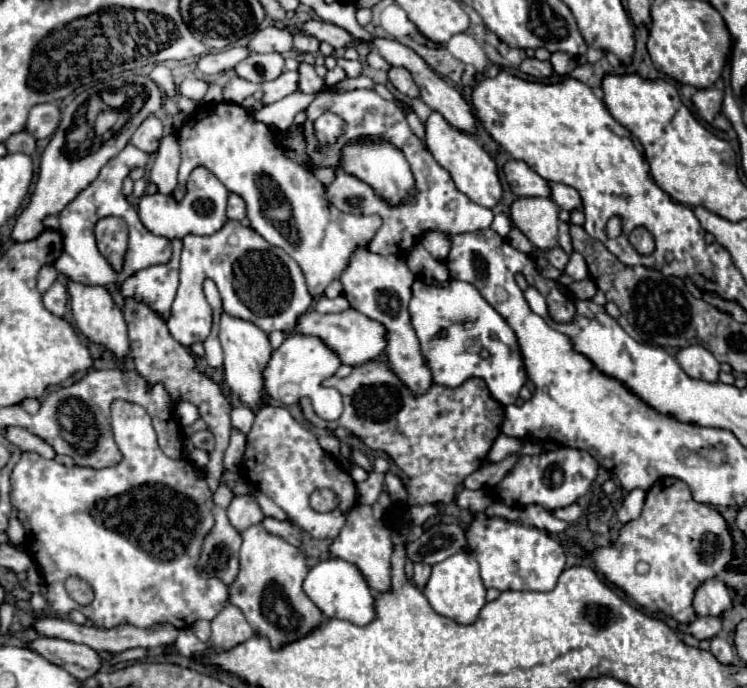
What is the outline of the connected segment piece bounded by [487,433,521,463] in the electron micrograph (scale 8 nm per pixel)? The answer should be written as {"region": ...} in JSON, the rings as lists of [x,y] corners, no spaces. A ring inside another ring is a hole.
{"region":[[[501,433],[501,435],[495,439],[495,443],[493,443],[487,459],[489,459],[491,463],[497,463],[497,461],[505,459],[507,455],[511,455],[511,453],[515,453],[515,451],[519,451],[519,449],[521,449],[521,441],[519,441],[519,439],[513,439],[513,437],[507,437],[507,435]]]}

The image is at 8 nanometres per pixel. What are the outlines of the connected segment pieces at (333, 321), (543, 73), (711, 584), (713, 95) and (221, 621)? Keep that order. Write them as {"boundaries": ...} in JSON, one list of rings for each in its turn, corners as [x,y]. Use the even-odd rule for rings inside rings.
{"boundaries":[[[[347,309],[341,313],[327,313],[327,315],[321,315],[317,311],[309,311],[309,313],[301,315],[301,319],[297,321],[295,333],[313,335],[313,337],[321,339],[341,359],[341,363],[351,365],[351,367],[363,365],[371,359],[377,359],[385,349],[383,327],[377,321],[367,319],[365,315],[361,315],[355,309]]],[[[525,59],[521,63],[519,71],[533,77],[533,79],[549,79],[553,75],[551,63],[549,61],[539,61],[539,59]]],[[[707,579],[705,583],[697,587],[695,597],[693,597],[693,607],[699,617],[721,615],[731,607],[729,589],[725,587],[725,583],[717,579]]],[[[709,87],[709,89],[699,89],[693,95],[693,105],[697,109],[697,113],[713,127],[727,131],[731,127],[729,119],[723,115],[721,111],[721,103],[723,103],[723,91]]],[[[229,601],[211,621],[211,629],[211,645],[217,649],[231,649],[247,641],[255,633],[253,627],[247,623],[243,611],[239,607],[233,607]]]]}

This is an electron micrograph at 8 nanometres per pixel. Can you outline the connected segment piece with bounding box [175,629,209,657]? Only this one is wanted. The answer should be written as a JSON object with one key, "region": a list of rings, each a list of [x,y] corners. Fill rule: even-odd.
{"region":[[[183,629],[183,631],[179,633],[177,641],[175,641],[175,647],[177,647],[177,649],[183,653],[183,655],[191,657],[191,655],[195,655],[195,653],[205,651],[209,645],[201,643],[201,641],[199,641],[199,639],[193,635],[193,631],[191,631],[191,629]]]}

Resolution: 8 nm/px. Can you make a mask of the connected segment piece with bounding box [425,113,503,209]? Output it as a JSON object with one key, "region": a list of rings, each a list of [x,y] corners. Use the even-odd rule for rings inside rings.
{"region":[[[431,113],[429,115],[429,119],[425,123],[425,131],[427,131],[427,139],[425,139],[427,141],[427,149],[437,159],[437,163],[443,169],[449,171],[455,187],[463,195],[473,199],[477,205],[493,209],[497,205],[497,201],[501,199],[501,195],[503,195],[495,161],[479,147],[479,143],[471,135],[453,129],[439,113]]]}

